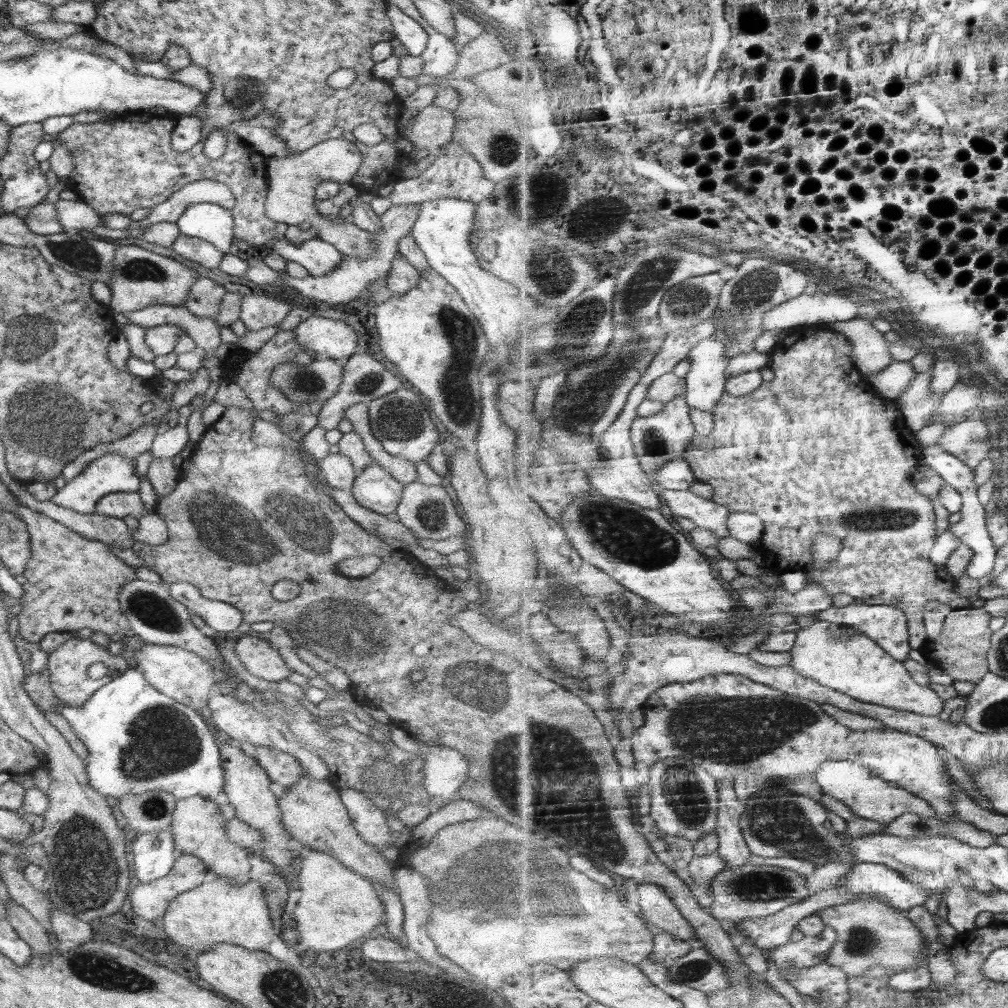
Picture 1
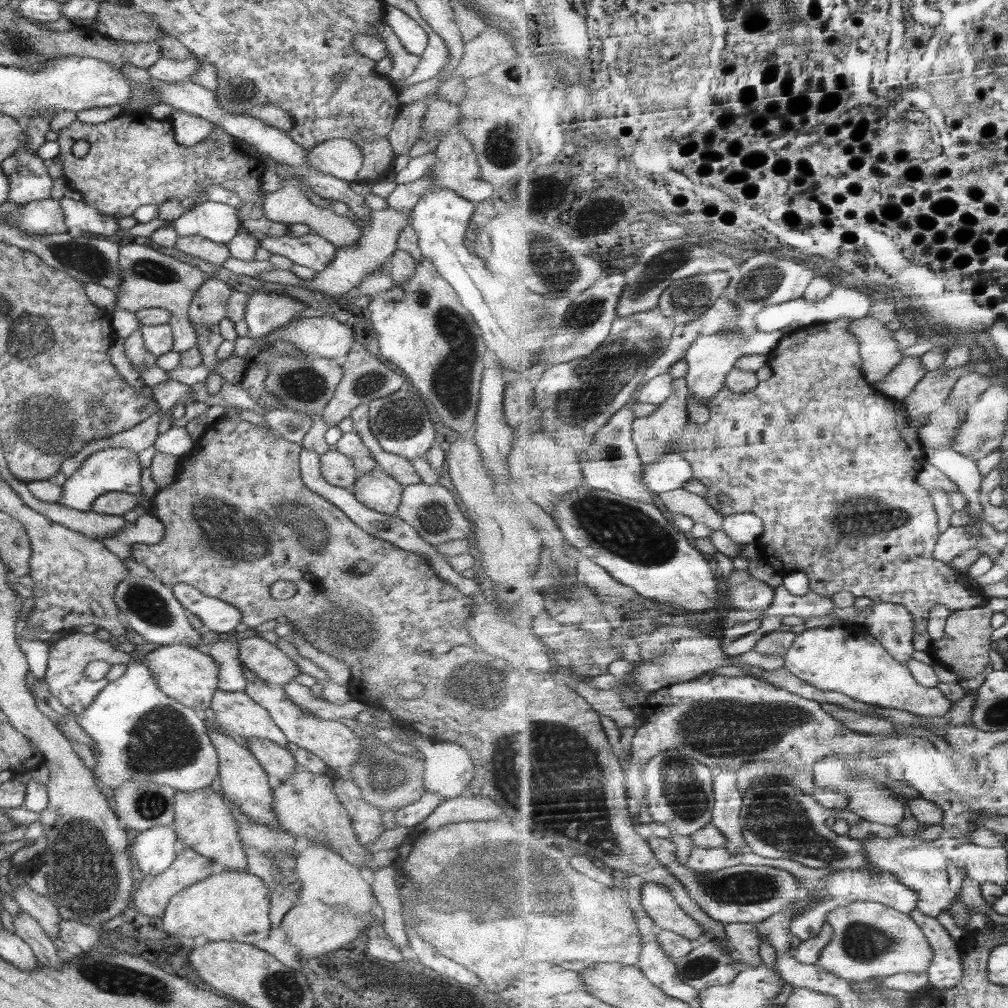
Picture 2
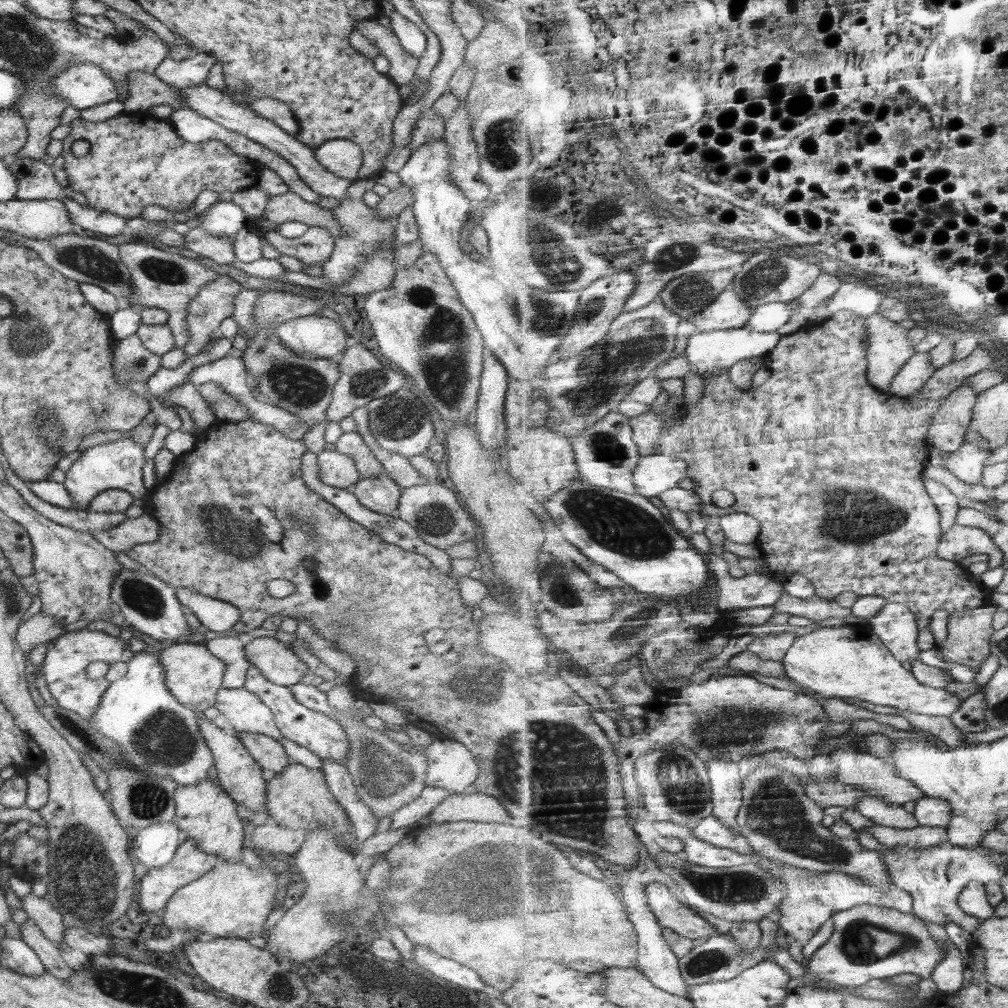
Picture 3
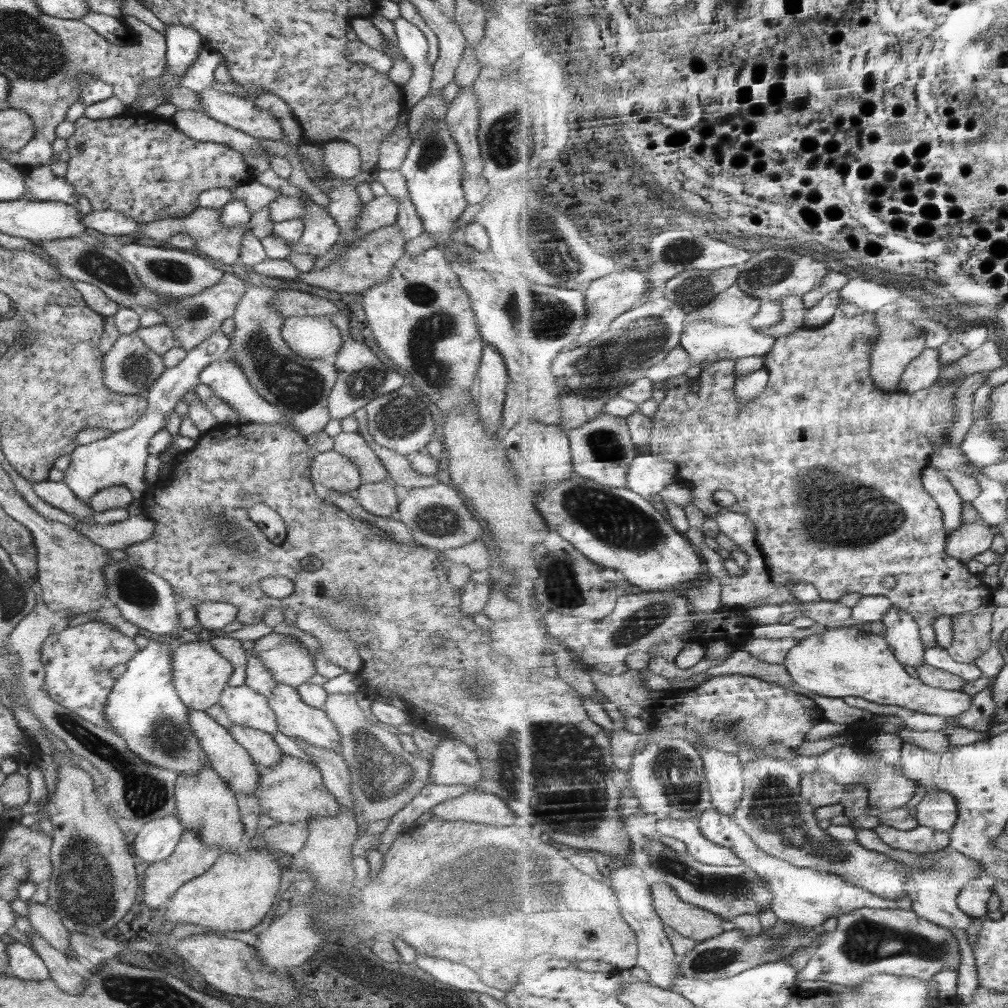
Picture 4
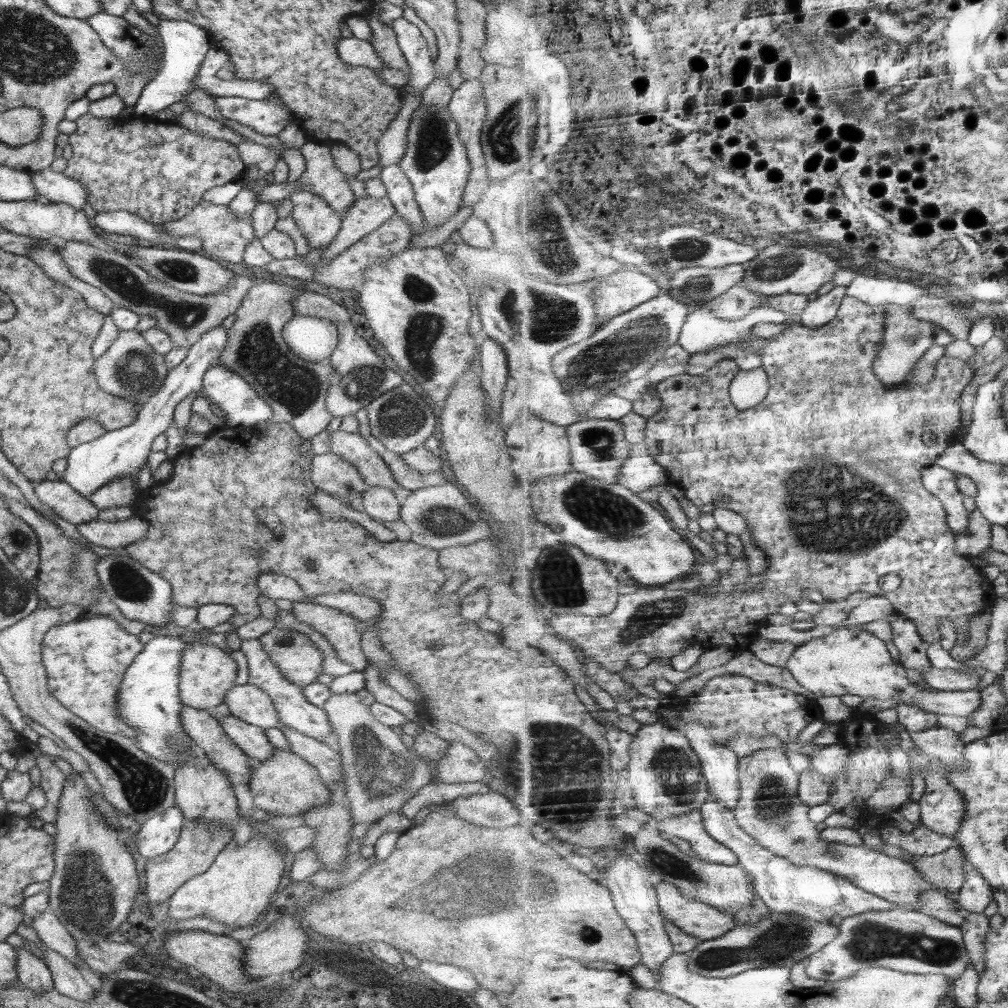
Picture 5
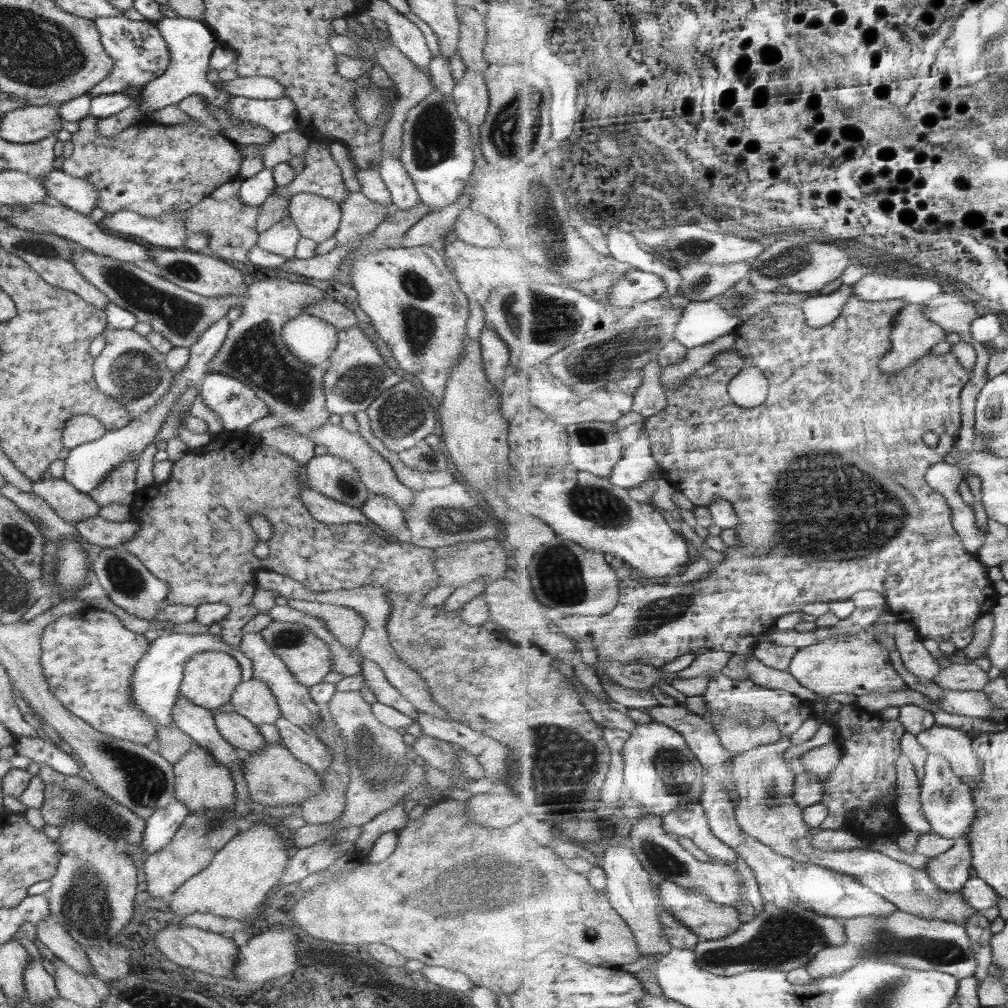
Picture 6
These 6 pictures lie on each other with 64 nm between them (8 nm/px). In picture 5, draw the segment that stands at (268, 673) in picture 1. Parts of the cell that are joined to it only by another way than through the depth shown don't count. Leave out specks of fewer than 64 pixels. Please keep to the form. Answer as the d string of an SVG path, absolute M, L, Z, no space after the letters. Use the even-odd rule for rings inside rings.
M276 626L260 636L259 641L270 660L290 682L305 687L323 673L323 654L306 634Z

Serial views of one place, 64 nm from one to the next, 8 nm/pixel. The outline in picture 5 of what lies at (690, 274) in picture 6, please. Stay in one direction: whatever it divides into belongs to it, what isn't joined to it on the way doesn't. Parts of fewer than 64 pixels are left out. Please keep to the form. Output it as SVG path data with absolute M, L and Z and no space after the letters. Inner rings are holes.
M746 263L683 268L672 276L669 294L690 306L706 305L742 282L746 271Z

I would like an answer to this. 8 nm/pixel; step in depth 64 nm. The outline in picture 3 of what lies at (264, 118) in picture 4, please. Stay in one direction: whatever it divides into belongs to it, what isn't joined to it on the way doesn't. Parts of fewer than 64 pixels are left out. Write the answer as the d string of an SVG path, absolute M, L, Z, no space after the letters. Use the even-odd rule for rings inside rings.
M192 85L181 89L181 96L185 106L190 110L195 110L198 114L213 120L220 126L232 132L236 132L250 138L272 152L278 153L282 158L285 158L297 170L299 177L320 196L333 196L338 200L345 198L348 187L354 182L348 178L340 178L332 174L323 164L320 164L315 158L313 149L301 144L297 139L290 134L286 134L273 121L264 119L252 111L248 104L240 104L230 98L225 91L213 89L208 85Z

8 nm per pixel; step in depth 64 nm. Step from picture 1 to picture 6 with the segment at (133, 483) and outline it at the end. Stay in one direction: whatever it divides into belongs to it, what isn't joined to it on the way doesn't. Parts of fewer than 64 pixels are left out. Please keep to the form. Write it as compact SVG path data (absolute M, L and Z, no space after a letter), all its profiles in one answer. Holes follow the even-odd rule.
M227 317L221 318L218 322L215 322L210 328L198 337L198 341L190 347L190 360L186 364L186 368L182 372L175 374L174 384L170 387L168 394L160 398L158 404L154 408L150 408L144 416L140 416L138 420L130 421L126 426L119 428L117 431L106 431L98 440L90 441L89 443L79 444L76 448L69 449L69 455L65 458L66 469L63 480L72 484L74 488L80 492L89 494L94 488L98 487L108 473L112 473L118 464L121 464L123 460L131 456L139 458L143 455L143 450L156 438L159 428L162 428L170 409L174 407L174 403L178 401L180 395L182 395L188 388L195 388L200 392L200 384L204 376L207 374L206 367L208 363L212 361L212 358L218 353L218 349L222 347L224 340L229 332L230 321Z

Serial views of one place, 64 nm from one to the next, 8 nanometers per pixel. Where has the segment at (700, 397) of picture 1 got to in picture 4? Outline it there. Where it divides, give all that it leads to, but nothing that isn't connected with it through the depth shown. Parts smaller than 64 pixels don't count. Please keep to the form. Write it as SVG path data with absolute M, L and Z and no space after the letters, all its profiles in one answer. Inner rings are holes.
M701 318L701 320L695 320L689 326L688 331L684 332L681 346L692 356L693 365L698 366L702 362L718 361L718 358L737 362L738 358L766 356L774 349L778 340L779 338L776 336L766 336L766 334L758 332L758 329L753 326L752 320L736 326L722 326Z

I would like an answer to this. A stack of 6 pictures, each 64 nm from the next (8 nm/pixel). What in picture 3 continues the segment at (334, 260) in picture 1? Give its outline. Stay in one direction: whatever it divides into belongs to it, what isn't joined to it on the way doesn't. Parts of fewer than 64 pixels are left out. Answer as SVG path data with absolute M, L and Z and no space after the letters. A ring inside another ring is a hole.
M310 226L298 238L287 238L277 231L268 231L262 236L262 241L264 240L281 254L295 256L307 266L314 266L323 264L331 257L336 238L321 226Z

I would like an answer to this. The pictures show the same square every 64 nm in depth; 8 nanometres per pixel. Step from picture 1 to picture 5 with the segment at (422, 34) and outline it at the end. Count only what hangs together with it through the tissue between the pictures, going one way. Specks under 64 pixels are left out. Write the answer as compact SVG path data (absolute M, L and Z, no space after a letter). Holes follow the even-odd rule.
M404 17L392 21L397 43L410 67L409 81L406 88L423 93L424 89L435 79L435 64L428 51L426 39L420 29Z

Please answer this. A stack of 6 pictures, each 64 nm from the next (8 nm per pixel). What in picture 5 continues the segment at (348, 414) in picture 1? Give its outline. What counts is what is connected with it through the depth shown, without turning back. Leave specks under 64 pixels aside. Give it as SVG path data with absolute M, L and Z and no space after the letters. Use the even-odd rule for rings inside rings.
M365 409L358 410L354 414L359 422L358 434L364 437L368 444L380 455L380 458L388 464L388 469L392 472L396 483L400 487L415 491L430 486L444 486L447 484L447 479L444 478L443 472L420 473L416 470L410 469L406 461L401 455L388 450L375 436L371 433L369 427L369 419Z

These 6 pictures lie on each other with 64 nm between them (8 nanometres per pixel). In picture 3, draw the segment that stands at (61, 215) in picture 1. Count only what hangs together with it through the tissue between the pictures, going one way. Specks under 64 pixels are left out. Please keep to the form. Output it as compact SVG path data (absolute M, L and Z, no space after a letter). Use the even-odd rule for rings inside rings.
M66 197L62 200L71 222L90 232L100 232L106 236L114 236L118 240L128 236L125 218L113 212L102 212L92 207L84 207L74 199Z

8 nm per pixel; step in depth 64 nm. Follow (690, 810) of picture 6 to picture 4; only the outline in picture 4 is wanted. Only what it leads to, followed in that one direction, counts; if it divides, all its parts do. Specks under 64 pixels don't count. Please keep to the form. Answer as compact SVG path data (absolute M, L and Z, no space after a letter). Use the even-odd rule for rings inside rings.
M688 818L685 820L664 820L658 822L662 834L670 834L690 844L690 854L704 864L716 866L738 866L744 864L744 859L734 850L712 843L702 833L701 818Z

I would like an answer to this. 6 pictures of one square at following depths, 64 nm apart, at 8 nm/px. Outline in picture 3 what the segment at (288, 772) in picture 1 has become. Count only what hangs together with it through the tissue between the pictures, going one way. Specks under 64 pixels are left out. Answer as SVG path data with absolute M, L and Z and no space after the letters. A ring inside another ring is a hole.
M257 732L237 733L240 742L262 769L272 770L274 774L284 772L290 760L280 741Z

